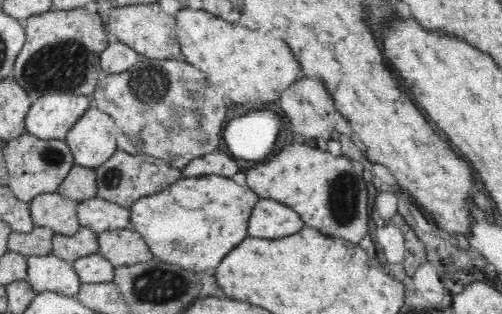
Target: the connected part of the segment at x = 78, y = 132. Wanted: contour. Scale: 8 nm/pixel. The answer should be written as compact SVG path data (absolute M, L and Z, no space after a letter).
M92 104L66 134L75 164L92 169L104 164L118 149L114 139L116 128L114 119Z

